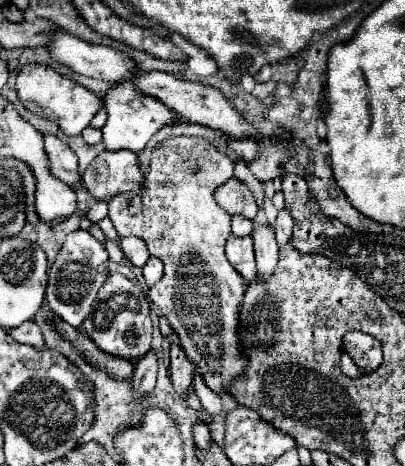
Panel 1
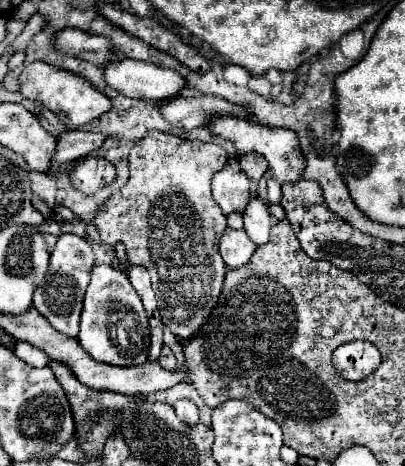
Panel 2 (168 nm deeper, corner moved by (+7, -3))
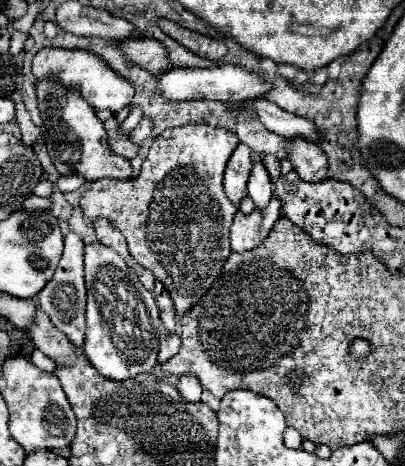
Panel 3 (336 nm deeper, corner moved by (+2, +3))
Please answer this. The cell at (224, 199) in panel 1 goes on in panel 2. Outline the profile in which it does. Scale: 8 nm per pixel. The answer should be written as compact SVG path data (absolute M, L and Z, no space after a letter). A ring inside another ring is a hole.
M228 158L226 166L212 178L212 194L214 194L214 200L218 202L218 206L224 210L224 214L244 212L244 208L246 208L246 204L248 204L248 198L250 198L250 180L248 180L248 176L240 170L236 158Z

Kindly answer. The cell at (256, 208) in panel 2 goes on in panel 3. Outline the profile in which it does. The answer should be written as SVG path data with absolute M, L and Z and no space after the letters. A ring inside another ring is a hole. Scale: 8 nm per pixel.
M259 160L253 164L251 176L249 176L249 196L251 196L251 200L253 200L253 204L255 204L257 210L267 208L269 200L273 198L269 174L267 174L265 166Z

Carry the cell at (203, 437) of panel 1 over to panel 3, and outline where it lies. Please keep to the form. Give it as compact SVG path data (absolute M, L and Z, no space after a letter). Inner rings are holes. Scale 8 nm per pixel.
M181 376L181 378L179 378L179 384L177 384L177 390L179 390L181 396L183 396L185 400L189 400L191 404L199 404L199 402L201 402L201 392L203 392L203 388L201 388L201 384L197 382L195 376Z

